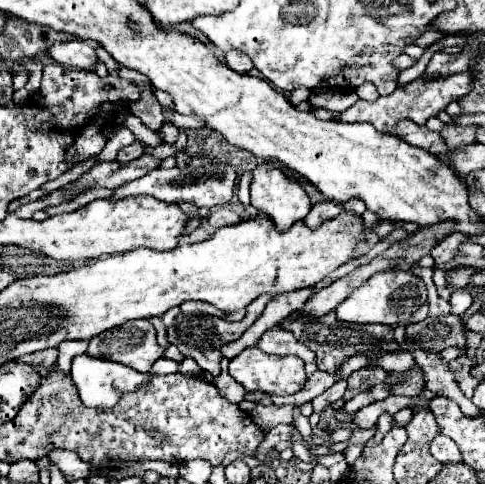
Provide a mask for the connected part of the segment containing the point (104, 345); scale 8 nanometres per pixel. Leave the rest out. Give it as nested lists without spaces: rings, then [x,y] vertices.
[[[137,319],[91,339],[87,355],[109,359],[143,373],[149,371],[159,357],[163,357],[163,349],[157,345],[151,321]]]

